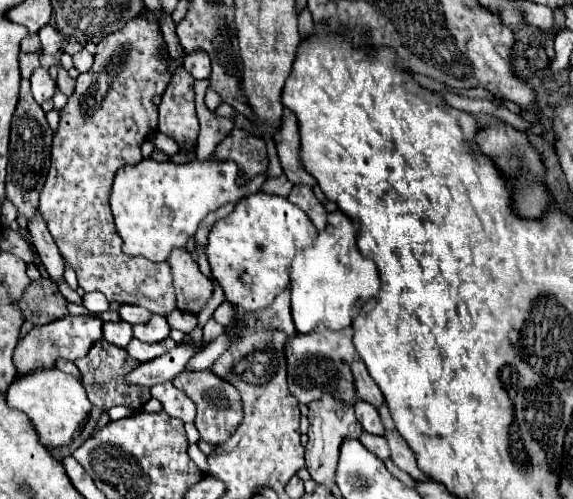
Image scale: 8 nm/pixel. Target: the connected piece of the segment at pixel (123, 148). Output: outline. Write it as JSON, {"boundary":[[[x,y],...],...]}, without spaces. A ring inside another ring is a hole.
{"boundary":[[[146,17],[132,19],[98,43],[92,69],[78,75],[76,89],[60,113],[48,179],[40,191],[40,213],[64,259],[74,267],[78,285],[86,293],[100,291],[108,301],[140,305],[156,315],[176,309],[170,267],[122,253],[108,195],[116,171],[140,163],[140,145],[156,131],[158,109],[152,97],[162,95],[172,81],[168,61],[162,31]],[[162,47],[164,57],[158,57]]]}

